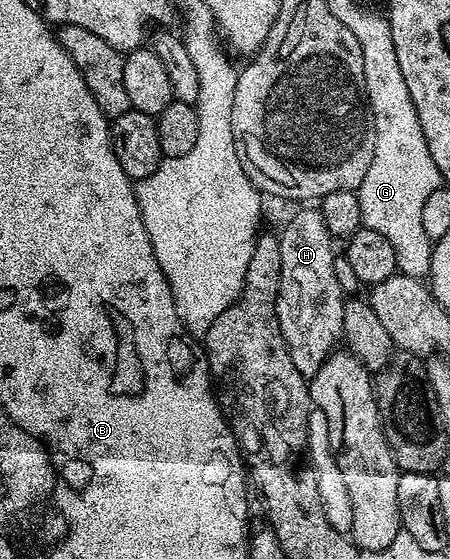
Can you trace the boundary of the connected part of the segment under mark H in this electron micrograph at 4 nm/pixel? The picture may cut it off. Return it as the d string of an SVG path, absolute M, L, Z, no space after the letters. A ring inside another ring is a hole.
M320 209L301 210L285 226L285 231L280 231L281 240L281 279L277 293L277 319L279 328L283 332L283 340L287 344L287 352L291 352L291 364L299 368L301 375L306 380L311 380L315 372L327 361L330 354L334 353L336 342L342 341L343 335L343 308L346 295L339 288L335 280L335 255L334 239L328 232L324 216Z

